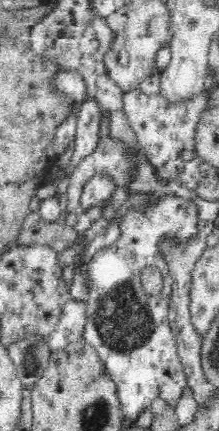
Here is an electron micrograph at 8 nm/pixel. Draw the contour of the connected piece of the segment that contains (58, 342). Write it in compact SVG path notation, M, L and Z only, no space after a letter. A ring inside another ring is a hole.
M70 300L62 309L61 315L54 324L55 330L46 338L52 351L66 348L82 338L87 324L86 304Z

